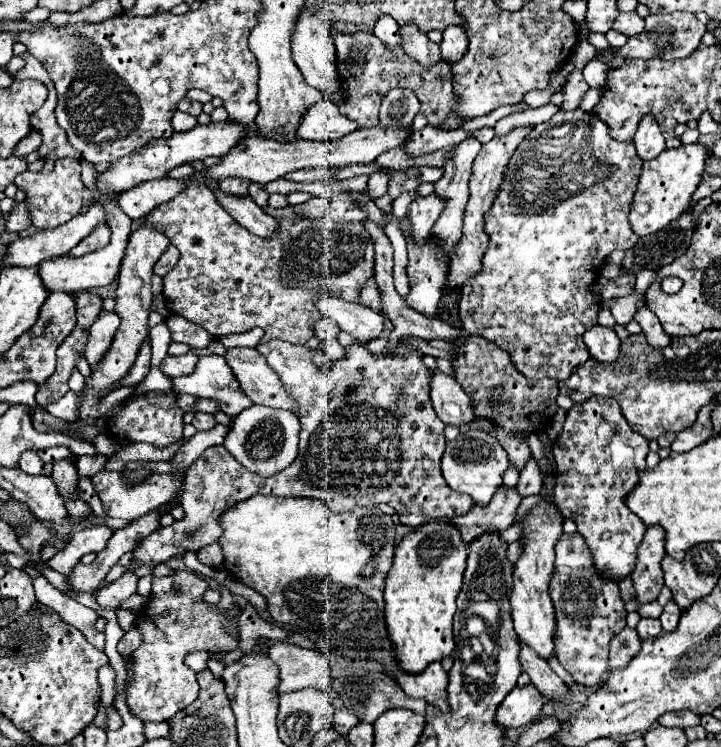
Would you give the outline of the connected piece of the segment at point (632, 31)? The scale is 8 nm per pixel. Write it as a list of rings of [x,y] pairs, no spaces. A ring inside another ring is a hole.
[[[628,12],[628,14],[620,14],[614,22],[614,30],[622,32],[624,36],[632,38],[638,36],[640,32],[644,32],[644,18],[640,18],[636,12]]]

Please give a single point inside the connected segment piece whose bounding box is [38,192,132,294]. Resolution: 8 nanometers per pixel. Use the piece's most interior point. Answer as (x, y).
(67, 274)

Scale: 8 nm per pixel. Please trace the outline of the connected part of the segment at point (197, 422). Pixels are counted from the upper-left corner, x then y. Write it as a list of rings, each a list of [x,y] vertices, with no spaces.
[[[196,412],[194,420],[192,420],[192,426],[194,426],[196,430],[208,430],[208,428],[214,428],[214,426],[216,426],[214,414],[206,414],[206,412]]]

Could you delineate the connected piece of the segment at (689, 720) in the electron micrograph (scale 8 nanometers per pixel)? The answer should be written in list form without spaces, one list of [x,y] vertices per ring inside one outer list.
[[[691,710],[668,712],[664,714],[658,724],[664,727],[678,726],[678,728],[688,728],[688,726],[698,726],[700,724],[700,714]]]

